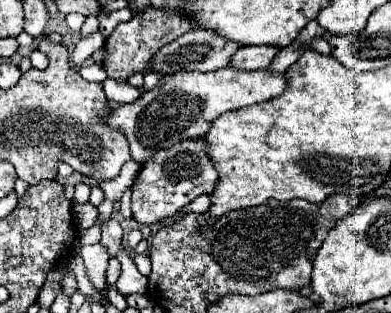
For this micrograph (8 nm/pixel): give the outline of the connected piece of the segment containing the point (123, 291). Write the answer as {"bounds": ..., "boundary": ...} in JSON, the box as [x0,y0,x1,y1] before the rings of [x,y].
{"bounds":[114,247,146,297],"boundary":[[[124,247],[120,249],[118,261],[122,265],[122,273],[120,273],[118,281],[114,283],[114,289],[124,297],[128,297],[132,293],[146,293],[146,277],[140,275],[140,271],[136,269],[132,257],[126,253]]]}

